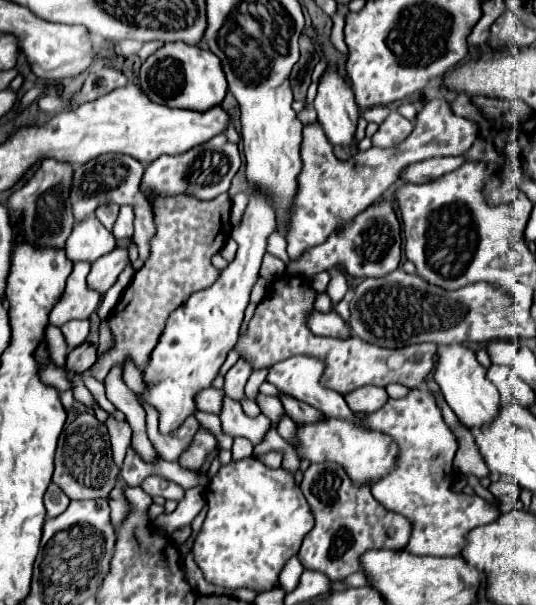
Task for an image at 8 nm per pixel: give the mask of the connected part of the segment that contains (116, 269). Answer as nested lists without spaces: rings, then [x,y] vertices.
[[[115,248],[107,256],[95,260],[95,264],[91,264],[91,272],[87,276],[87,286],[97,290],[99,294],[105,294],[115,284],[119,272],[123,272],[123,268],[127,266],[127,260],[129,260],[129,256],[127,256],[125,248]]]

